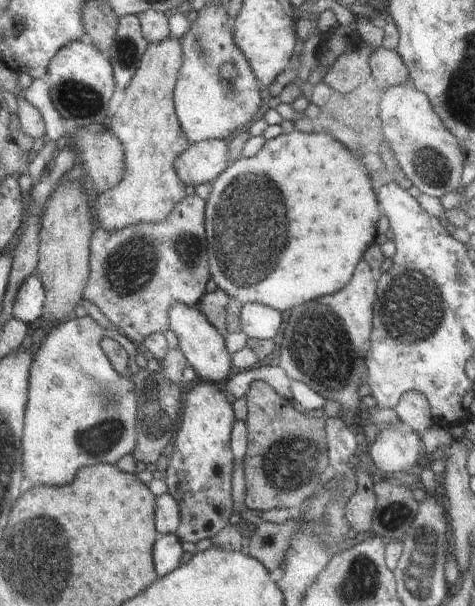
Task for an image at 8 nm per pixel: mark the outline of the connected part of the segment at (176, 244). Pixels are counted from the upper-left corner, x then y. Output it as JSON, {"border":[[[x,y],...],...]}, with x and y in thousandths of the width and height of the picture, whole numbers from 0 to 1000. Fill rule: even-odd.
{"border":[[[417,320],[396,322],[389,327],[373,332],[362,348],[345,360],[328,368],[318,370],[286,370],[280,373],[265,373],[255,380],[223,381],[215,373],[206,373],[198,391],[194,413],[196,417],[189,426],[189,441],[194,447],[192,459],[187,460],[179,488],[185,497],[192,497],[202,507],[219,517],[219,520],[248,540],[257,550],[265,551],[269,558],[280,559],[282,566],[299,566],[314,553],[322,550],[349,550],[356,545],[352,517],[356,507],[366,498],[387,498],[394,502],[415,503],[421,490],[434,482],[434,467],[442,464],[444,450],[440,446],[440,427],[436,422],[436,398],[432,386],[432,338],[434,332],[419,325]]]}

